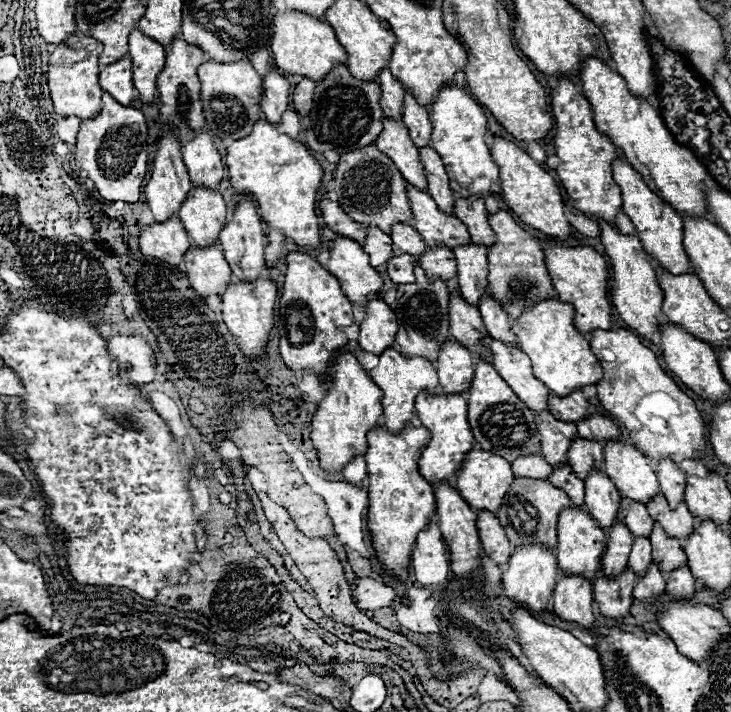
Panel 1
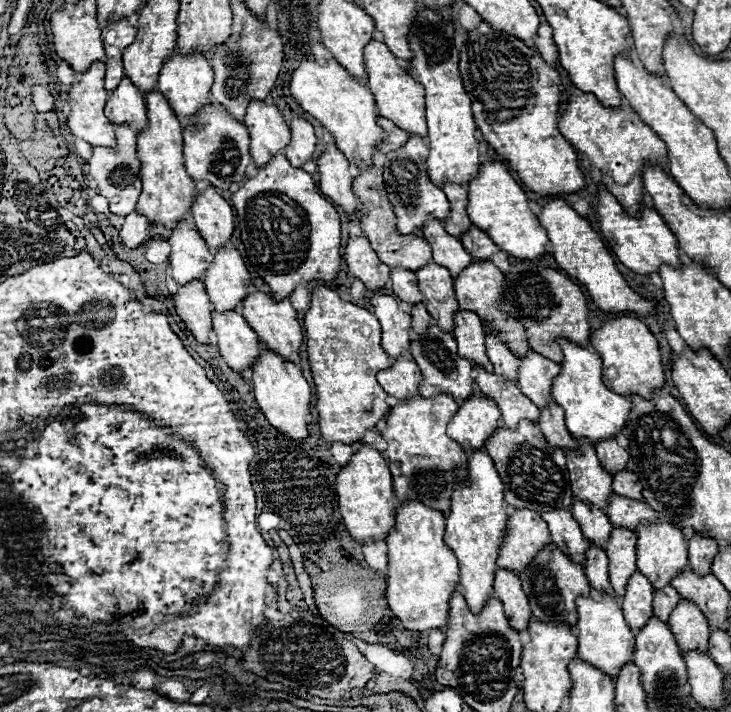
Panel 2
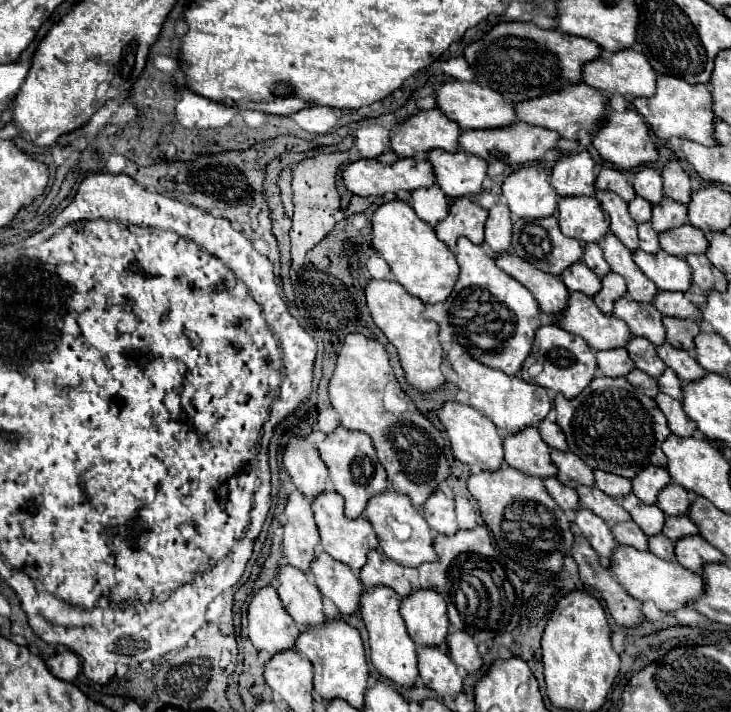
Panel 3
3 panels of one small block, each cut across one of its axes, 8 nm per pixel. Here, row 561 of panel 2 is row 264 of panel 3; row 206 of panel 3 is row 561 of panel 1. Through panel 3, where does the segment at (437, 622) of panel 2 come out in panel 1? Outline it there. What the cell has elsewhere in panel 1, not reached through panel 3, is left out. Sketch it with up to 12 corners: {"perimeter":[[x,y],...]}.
{"perimeter":[[430,432],[368,434],[368,530],[378,562],[408,580],[436,516],[418,472]]}

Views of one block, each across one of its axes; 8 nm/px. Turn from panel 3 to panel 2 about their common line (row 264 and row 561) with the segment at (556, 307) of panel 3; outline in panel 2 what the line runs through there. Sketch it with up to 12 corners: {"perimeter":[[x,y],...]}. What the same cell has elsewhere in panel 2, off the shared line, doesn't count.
{"perimeter":[[514,510],[498,568],[522,572],[550,532],[534,510]]}

